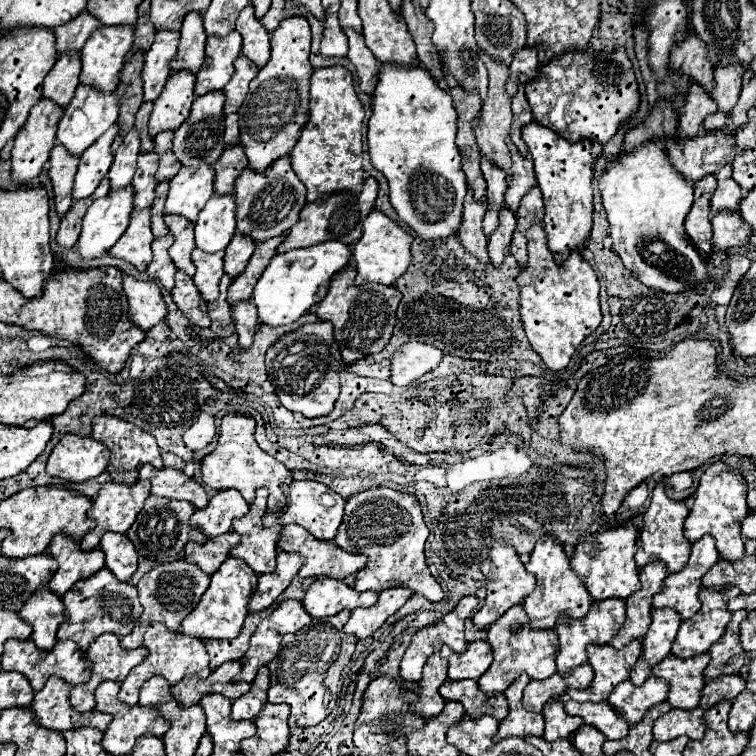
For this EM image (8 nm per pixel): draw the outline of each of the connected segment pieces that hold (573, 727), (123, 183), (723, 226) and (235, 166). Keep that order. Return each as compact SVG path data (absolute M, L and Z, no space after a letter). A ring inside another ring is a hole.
M550 700L544 706L544 720L546 720L546 732L544 740L556 742L562 738L572 738L572 734L582 726L582 720L578 716L568 716L562 708L560 700Z
M130 130L124 136L124 142L120 144L114 162L110 166L108 172L108 180L110 180L110 192L116 192L120 188L130 186L134 170L136 170L136 158L140 152L140 138L136 130Z
M720 212L712 218L712 230L714 230L714 246L722 248L722 252L728 252L728 248L740 248L746 246L752 230L738 212Z
M240 144L226 146L220 160L214 164L214 192L220 196L234 192L234 182L240 176L240 172L248 166L248 160L244 156L244 150Z

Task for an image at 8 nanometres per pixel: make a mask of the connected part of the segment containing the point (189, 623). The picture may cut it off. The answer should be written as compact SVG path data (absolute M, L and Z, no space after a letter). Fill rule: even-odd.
M228 556L224 560L224 564L218 568L218 572L212 574L210 586L202 594L196 608L182 620L180 632L186 636L200 638L200 640L232 640L232 638L236 638L240 634L244 618L248 614L248 602L256 590L256 580L258 580L258 576L250 570L248 564Z

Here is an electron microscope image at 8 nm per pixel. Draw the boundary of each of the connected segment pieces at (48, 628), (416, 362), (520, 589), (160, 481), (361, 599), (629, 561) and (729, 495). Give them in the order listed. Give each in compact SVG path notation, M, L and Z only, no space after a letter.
M44 586L28 598L28 604L20 610L20 618L32 626L30 640L36 648L48 652L56 644L58 626L64 622L64 604Z
M408 342L398 348L392 356L390 382L396 386L408 386L426 372L434 370L442 362L444 352L422 342Z
M496 542L492 546L492 552L488 554L488 558L482 564L482 574L486 576L486 584L488 584L486 586L486 600L484 600L484 606L474 614L472 622L474 622L474 628L488 630L508 608L522 604L522 600L536 588L536 580L532 574L526 572L516 550L504 542Z
M144 464L140 468L140 480L152 482L150 492L154 496L162 496L170 500L186 500L194 508L204 508L208 504L204 488L196 480L188 478L184 472L172 468L156 470L152 464Z
M318 578L306 592L302 600L306 612L312 618L328 618L338 614L340 610L354 610L354 608L370 608L378 600L378 592L362 592L358 594L342 580L332 578Z
M628 522L626 526L588 534L574 548L574 556L570 560L570 566L576 572L576 576L584 582L592 602L602 602L608 598L622 598L624 600L640 588L638 566L634 562L636 536L638 536L636 526Z
M714 462L700 478L700 486L694 494L690 514L684 524L684 536L688 542L696 542L702 536L710 534L716 540L716 548L724 560L736 562L744 556L744 542L740 536L740 522L748 516L750 510L746 506L746 484L738 470L732 470L724 462Z

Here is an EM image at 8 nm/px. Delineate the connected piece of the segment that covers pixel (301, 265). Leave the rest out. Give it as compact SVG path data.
M328 240L308 248L276 254L254 286L252 300L258 308L258 322L272 328L288 326L296 322L314 304L320 304L324 300L324 296L328 294L332 276L348 264L350 256L352 256L350 248L338 240Z

